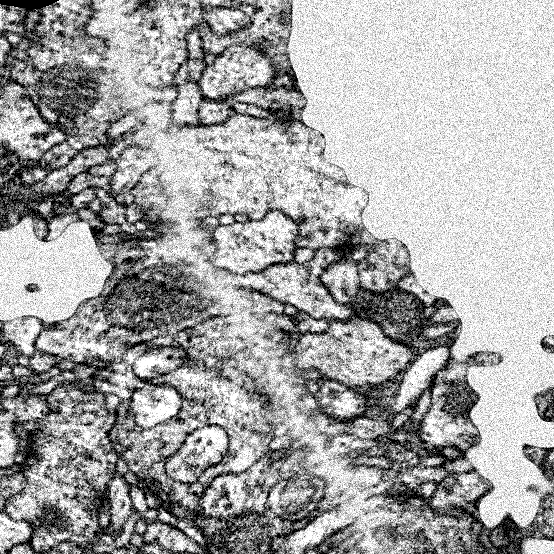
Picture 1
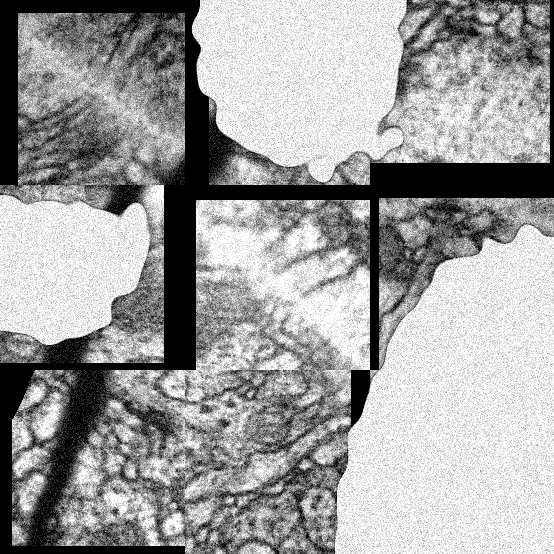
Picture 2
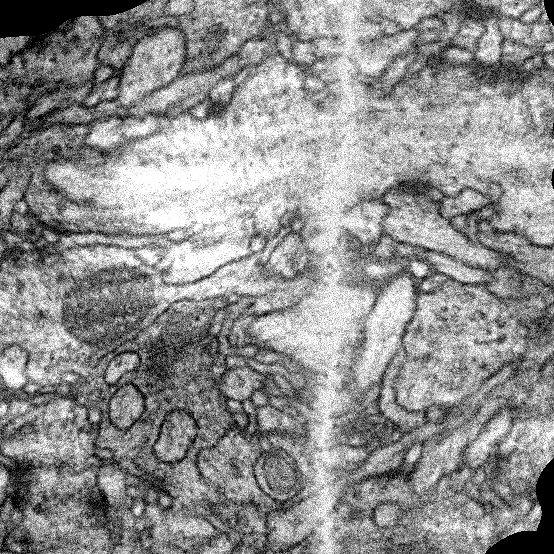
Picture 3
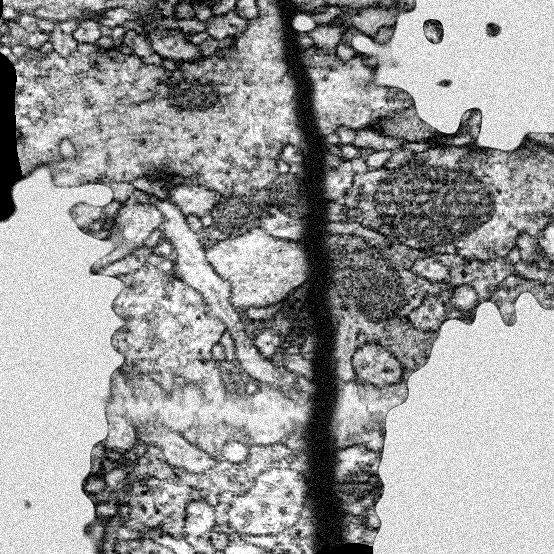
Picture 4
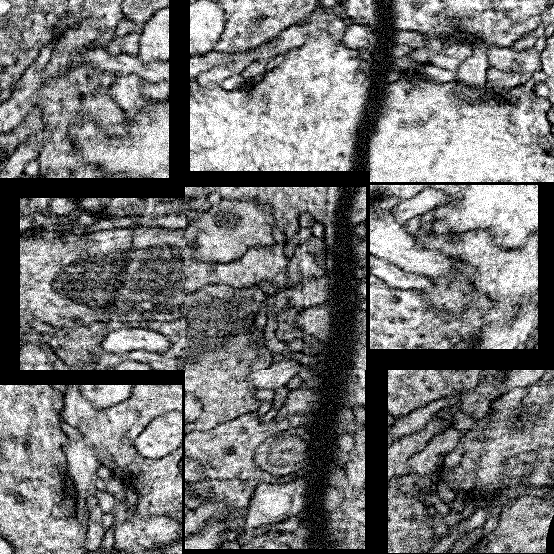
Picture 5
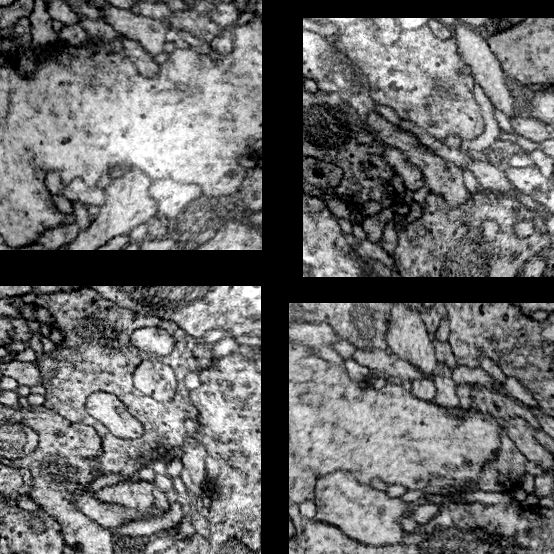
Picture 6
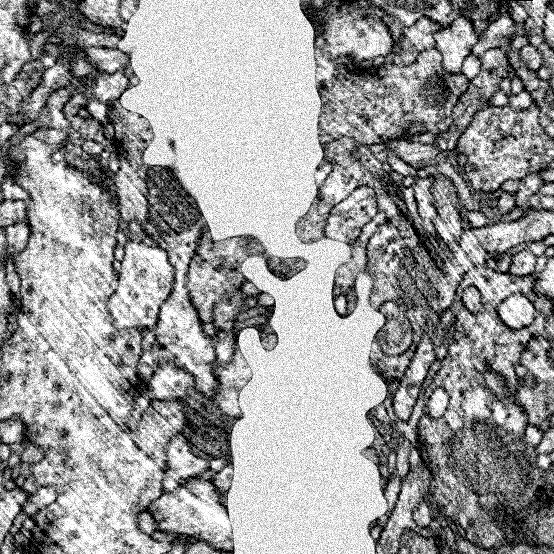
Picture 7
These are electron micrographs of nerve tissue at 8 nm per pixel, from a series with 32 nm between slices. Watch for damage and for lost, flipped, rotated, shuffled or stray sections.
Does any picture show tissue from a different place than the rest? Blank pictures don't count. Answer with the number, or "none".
none

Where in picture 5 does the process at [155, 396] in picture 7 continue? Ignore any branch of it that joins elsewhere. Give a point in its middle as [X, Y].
[311, 261]

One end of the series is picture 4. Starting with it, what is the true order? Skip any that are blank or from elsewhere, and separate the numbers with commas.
4, 2, 5, 3, 6, 1, 7

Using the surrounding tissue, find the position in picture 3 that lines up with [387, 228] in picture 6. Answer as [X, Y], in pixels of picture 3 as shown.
[505, 507]

